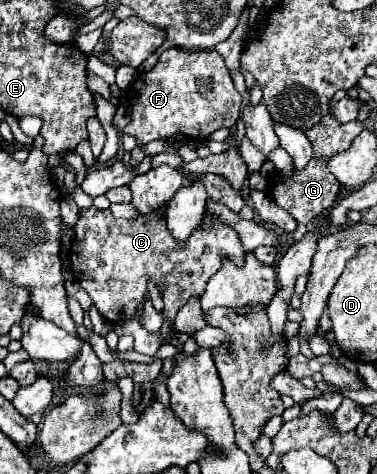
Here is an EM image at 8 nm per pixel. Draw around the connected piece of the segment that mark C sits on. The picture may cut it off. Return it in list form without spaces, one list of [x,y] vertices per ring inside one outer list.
[[[89,207],[81,209],[79,213],[79,219],[75,223],[75,239],[71,245],[71,267],[79,285],[88,293],[97,311],[113,325],[129,321],[137,313],[137,307],[145,301],[145,295],[149,293],[149,283],[153,283],[155,287],[163,287],[165,309],[161,311],[161,317],[163,321],[173,323],[179,309],[191,297],[203,295],[207,279],[219,269],[219,265],[223,265],[225,257],[235,261],[235,265],[243,265],[245,249],[239,241],[239,235],[229,225],[223,225],[223,221],[219,221],[217,217],[211,217],[211,213],[203,213],[199,229],[191,233],[187,241],[179,243],[171,237],[171,231],[165,225],[165,217],[159,213],[139,215],[135,219],[115,219],[109,209],[101,211],[97,207]]]

